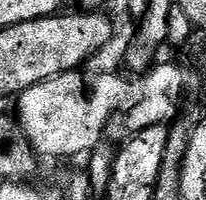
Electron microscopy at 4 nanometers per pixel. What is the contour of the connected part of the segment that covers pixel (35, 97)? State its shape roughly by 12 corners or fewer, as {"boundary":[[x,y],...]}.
{"boundary":[[70,70],[18,95],[36,155],[75,158],[180,117],[187,74]]}

